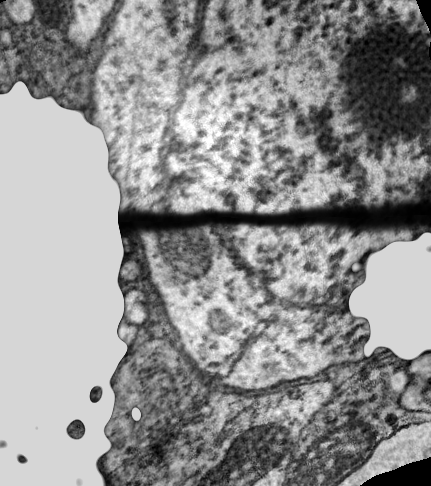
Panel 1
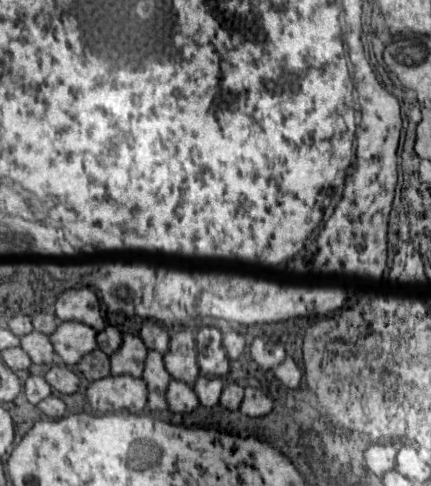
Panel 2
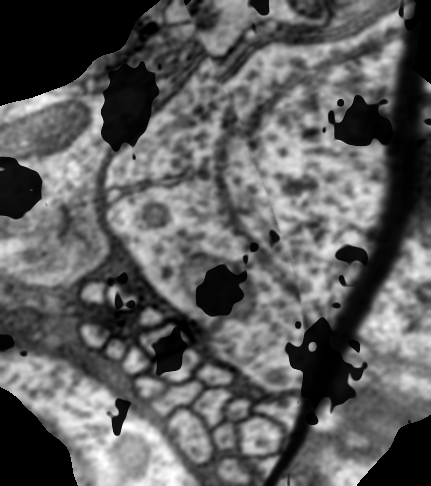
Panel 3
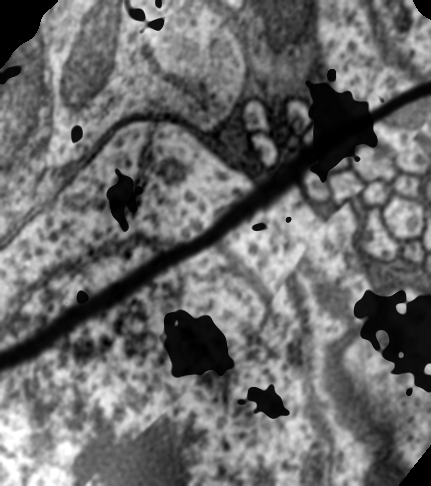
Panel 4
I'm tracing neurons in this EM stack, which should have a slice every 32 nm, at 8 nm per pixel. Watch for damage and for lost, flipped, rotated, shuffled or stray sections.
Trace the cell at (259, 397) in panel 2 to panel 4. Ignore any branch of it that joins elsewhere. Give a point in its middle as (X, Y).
(298, 115)

